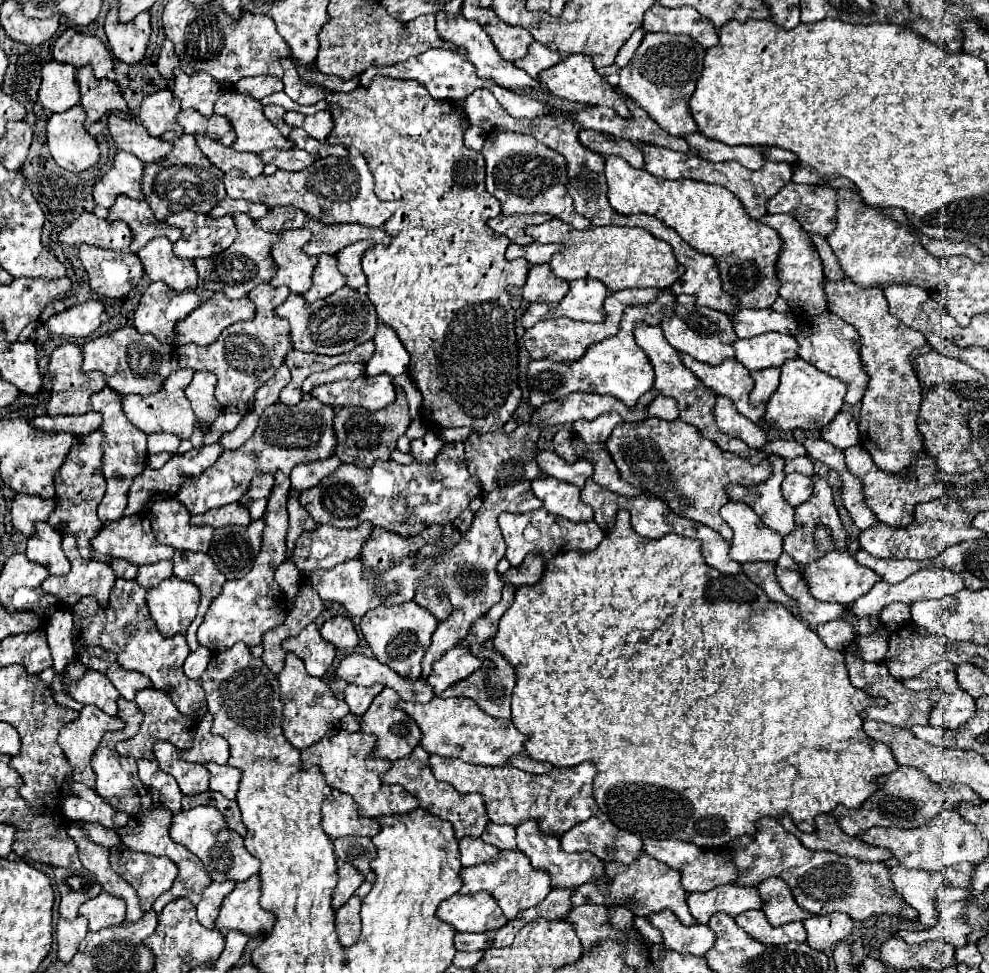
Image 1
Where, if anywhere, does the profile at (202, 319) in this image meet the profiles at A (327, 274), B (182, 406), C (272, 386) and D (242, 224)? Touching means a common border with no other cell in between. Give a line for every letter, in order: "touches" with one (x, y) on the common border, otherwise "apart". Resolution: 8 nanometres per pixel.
A: apart
B: apart
C: apart
D: touches (229, 297)

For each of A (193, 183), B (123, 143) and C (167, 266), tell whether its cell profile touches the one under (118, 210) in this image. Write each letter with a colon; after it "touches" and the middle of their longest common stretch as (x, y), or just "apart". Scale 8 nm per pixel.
A: touches (152, 211)
B: apart
C: touches (155, 237)

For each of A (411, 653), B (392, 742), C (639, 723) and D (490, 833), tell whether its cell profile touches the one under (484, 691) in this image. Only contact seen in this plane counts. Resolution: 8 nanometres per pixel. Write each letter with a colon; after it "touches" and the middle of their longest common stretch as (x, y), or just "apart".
A: apart
B: apart
C: touches (514, 675)
D: apart

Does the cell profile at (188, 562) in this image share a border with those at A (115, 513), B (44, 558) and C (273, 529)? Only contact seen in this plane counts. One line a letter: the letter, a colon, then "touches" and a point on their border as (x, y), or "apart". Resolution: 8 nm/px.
A: apart
B: apart
C: touches (206, 612)

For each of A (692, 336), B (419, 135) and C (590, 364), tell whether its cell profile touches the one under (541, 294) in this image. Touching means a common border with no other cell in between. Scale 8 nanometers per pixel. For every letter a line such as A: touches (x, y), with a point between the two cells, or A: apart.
A: apart
B: touches (525, 278)
C: apart

